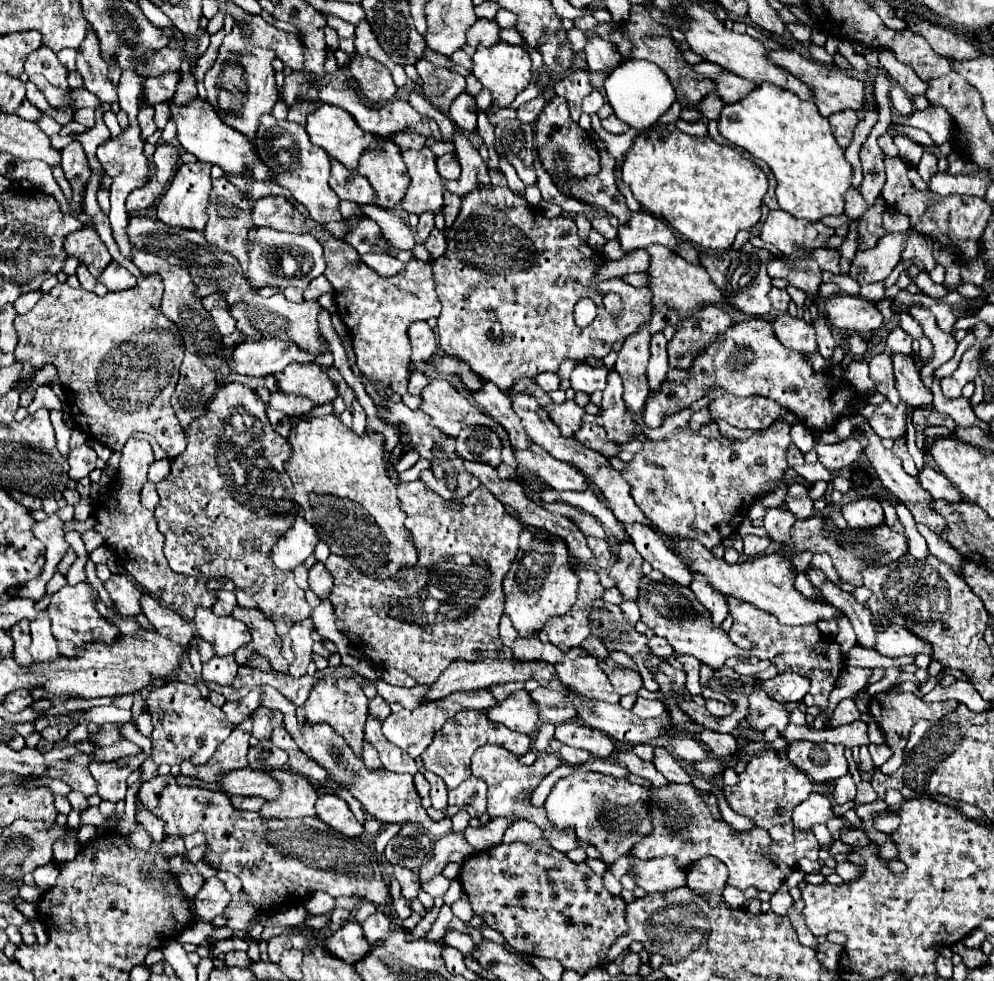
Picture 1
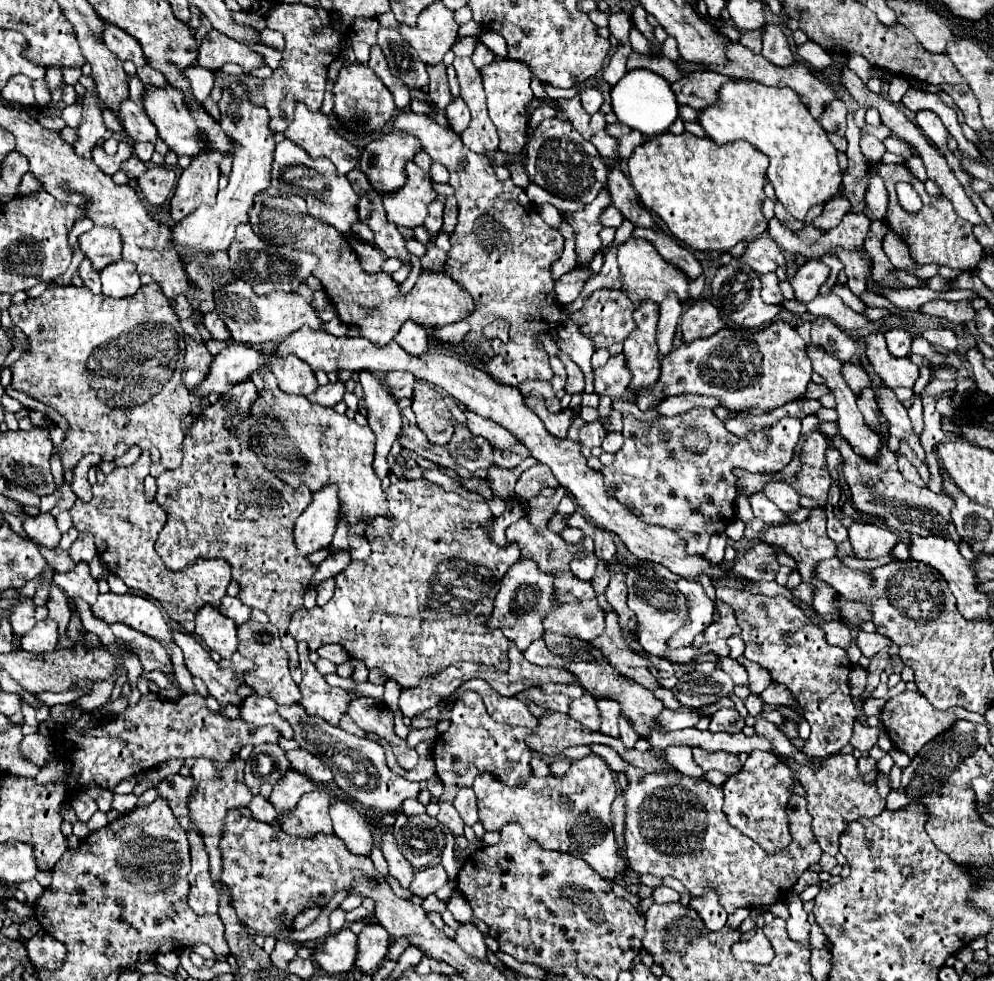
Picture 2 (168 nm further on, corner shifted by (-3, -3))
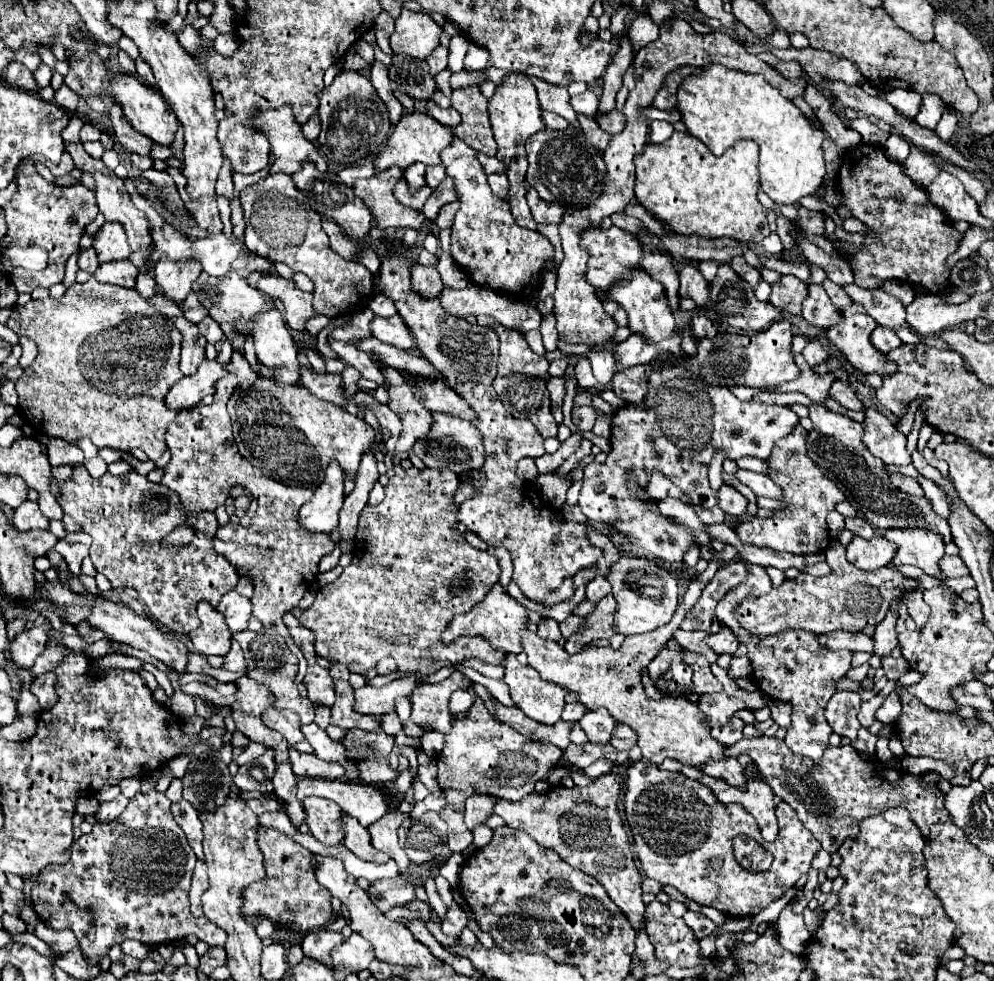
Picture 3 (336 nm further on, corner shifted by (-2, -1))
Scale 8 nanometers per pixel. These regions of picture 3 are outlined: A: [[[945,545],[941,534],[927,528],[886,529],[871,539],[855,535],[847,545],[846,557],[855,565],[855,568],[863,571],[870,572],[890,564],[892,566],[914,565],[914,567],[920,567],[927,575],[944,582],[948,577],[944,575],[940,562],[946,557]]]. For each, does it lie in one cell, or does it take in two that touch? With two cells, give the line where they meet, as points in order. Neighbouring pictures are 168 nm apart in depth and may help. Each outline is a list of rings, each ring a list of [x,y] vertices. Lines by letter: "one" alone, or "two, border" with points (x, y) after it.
A: two, border (883, 533), (895, 545), (895, 552), (890, 560), (891, 563)

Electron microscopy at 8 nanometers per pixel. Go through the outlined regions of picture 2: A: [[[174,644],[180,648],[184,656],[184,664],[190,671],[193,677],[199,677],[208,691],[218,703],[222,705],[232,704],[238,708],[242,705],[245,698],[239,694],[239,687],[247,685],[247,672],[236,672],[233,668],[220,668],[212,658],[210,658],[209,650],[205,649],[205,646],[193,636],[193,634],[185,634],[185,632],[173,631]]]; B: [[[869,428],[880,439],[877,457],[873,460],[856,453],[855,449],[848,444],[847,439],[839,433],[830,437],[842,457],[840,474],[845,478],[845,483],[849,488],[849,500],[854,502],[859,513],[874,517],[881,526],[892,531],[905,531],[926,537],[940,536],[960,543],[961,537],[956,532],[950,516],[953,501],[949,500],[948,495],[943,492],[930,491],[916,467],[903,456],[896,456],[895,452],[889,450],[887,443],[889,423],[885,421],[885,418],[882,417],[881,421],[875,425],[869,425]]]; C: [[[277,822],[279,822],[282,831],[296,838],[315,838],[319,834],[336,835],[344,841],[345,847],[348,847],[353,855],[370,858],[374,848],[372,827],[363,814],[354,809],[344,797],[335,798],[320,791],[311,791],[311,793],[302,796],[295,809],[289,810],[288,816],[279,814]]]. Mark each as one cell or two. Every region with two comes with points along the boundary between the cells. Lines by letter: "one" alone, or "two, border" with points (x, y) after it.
A: one
B: two, border (897, 456), (897, 469), (900, 473), (917, 486), (926, 487)
C: two, border (331, 797), (328, 816), (332, 823), (333, 833)

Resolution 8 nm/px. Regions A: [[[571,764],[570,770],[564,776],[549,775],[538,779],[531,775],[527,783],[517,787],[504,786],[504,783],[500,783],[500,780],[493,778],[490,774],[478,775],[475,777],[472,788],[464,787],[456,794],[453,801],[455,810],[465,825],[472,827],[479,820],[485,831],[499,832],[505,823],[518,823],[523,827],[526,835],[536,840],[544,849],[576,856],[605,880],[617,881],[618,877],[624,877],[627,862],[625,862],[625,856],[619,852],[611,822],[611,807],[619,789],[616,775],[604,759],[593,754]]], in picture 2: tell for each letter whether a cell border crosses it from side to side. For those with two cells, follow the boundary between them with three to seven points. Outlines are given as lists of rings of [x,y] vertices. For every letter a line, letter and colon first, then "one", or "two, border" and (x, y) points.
A: two, border (472, 788), (476, 800), (476, 813), (479, 819)

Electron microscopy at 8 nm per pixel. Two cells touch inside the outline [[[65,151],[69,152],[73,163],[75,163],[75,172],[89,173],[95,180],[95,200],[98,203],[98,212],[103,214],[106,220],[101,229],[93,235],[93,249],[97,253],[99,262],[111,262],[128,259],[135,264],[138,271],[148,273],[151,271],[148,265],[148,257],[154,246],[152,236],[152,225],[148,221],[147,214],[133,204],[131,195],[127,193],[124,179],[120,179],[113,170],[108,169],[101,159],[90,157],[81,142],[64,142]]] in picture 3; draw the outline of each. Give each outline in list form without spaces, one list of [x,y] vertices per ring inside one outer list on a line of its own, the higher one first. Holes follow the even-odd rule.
[[[64,142],[65,151],[69,152],[73,163],[75,163],[75,172],[77,173],[89,173],[95,180],[95,190],[92,191],[95,194],[95,200],[98,203],[98,212],[103,214],[106,222],[121,223],[125,228],[125,232],[128,238],[128,245],[131,249],[131,256],[128,260],[131,260],[138,271],[142,273],[148,273],[151,271],[150,265],[148,265],[148,257],[151,254],[154,246],[154,240],[152,236],[152,225],[148,221],[147,214],[133,204],[131,195],[127,193],[125,188],[124,179],[120,179],[113,170],[108,169],[105,163],[101,159],[95,159],[90,157],[81,142],[70,143]]]
[[[105,222],[101,229],[92,235],[92,247],[99,262],[119,261],[131,256],[125,228],[121,223]]]

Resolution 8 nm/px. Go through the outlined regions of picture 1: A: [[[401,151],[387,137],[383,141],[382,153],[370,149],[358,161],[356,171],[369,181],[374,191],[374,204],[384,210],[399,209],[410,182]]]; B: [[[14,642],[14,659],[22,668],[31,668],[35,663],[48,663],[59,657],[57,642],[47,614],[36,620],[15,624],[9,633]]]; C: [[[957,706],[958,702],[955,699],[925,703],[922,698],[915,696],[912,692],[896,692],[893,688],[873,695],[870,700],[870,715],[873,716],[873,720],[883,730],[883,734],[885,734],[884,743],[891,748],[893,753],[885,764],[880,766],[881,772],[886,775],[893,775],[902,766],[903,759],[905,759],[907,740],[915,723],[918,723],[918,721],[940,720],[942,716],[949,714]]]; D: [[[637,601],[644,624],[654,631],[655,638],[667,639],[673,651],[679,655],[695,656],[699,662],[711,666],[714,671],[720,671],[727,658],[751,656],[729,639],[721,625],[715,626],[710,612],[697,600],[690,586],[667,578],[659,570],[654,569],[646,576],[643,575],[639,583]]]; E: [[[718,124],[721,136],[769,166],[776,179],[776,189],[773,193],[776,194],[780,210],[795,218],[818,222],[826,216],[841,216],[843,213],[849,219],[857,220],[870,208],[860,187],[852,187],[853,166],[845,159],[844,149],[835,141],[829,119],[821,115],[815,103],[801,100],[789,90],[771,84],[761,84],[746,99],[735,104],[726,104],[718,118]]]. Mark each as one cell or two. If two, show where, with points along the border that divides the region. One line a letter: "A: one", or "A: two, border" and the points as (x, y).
A: one
B: two, border (29, 622), (30, 644), (28, 652), (35, 662)
C: one
D: one
E: two, border (851, 186), (844, 195), (844, 212)

